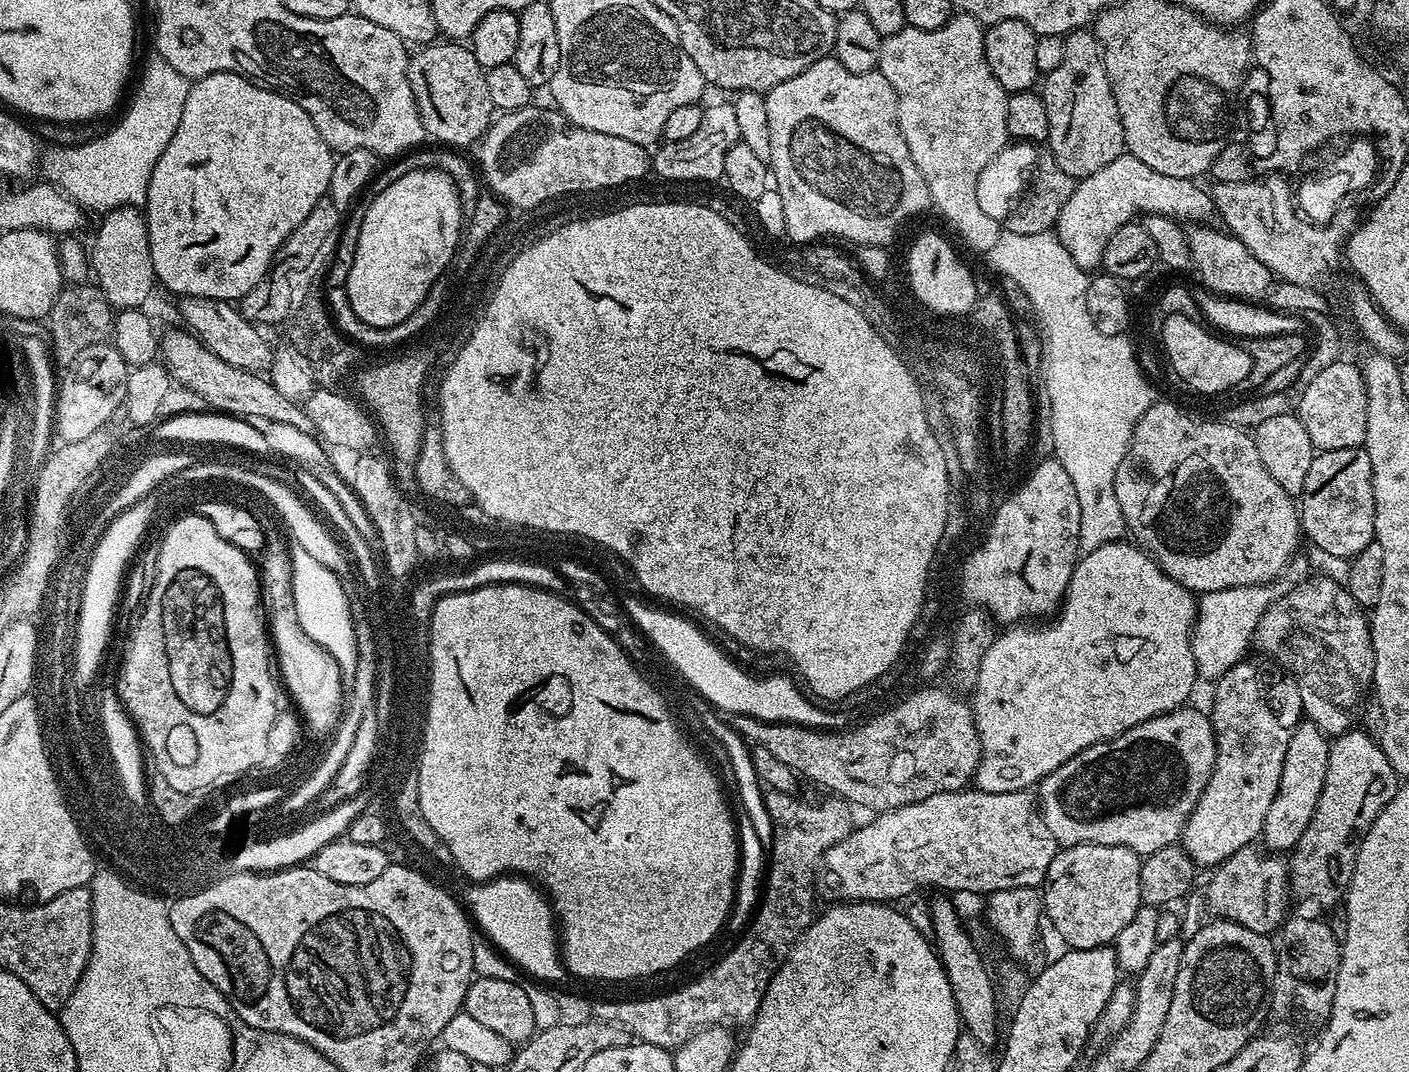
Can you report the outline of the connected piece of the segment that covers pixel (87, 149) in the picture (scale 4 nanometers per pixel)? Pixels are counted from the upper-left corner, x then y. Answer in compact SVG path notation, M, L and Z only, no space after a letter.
M153 58L148 65L144 68L144 73L140 76L140 85L136 88L136 93L132 96L132 109L113 126L109 132L101 131L92 140L88 140L84 144L78 144L75 146L67 146L68 148L52 148L43 153L42 156L42 170L45 171L48 176L47 179L51 183L55 184L57 188L68 193L81 208L96 212L109 213L114 208L127 208L129 206L143 205L144 201L148 198L148 187L150 186L150 174L154 174L154 166L158 166L158 158L162 158L162 150L166 150L166 146L170 146L170 138L174 138L174 130L178 130L178 122L182 118L182 110L186 106L186 98L188 97L188 90L190 87L190 81L187 76L178 74L178 70L174 70L174 66L170 66L170 62L161 60L159 58Z

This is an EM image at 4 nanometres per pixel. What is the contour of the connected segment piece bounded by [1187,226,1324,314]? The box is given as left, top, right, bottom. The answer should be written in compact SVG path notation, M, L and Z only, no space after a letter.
M1192 226L1187 233L1195 271L1200 271L1199 283L1209 292L1219 297L1251 301L1283 313L1308 314L1311 308L1323 306L1324 300L1315 292L1315 287L1281 282L1269 268L1258 262L1258 258L1254 258L1254 254L1246 250L1243 242L1227 231L1215 232L1208 227L1212 226Z

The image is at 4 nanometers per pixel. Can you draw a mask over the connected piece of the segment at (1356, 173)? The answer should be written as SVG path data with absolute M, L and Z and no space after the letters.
M1356 138L1349 148L1341 150L1337 156L1324 156L1316 164L1313 172L1308 172L1300 180L1300 200L1298 208L1309 221L1328 222L1340 208L1343 200L1356 196L1376 176L1378 153L1371 139Z

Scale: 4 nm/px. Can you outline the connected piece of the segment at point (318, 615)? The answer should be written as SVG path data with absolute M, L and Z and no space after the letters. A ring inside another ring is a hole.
M296 542L289 545L291 554L291 580L292 593L294 594L295 610L298 622L302 630L314 639L314 642L322 646L338 662L340 673L346 680L352 680L357 672L357 642L352 622L353 609L349 601L348 592L337 581L337 573L328 567L322 566L320 562L314 562L310 556L298 548ZM298 562L298 564L295 564ZM300 578L312 578L316 585L310 586L308 592L300 592Z

